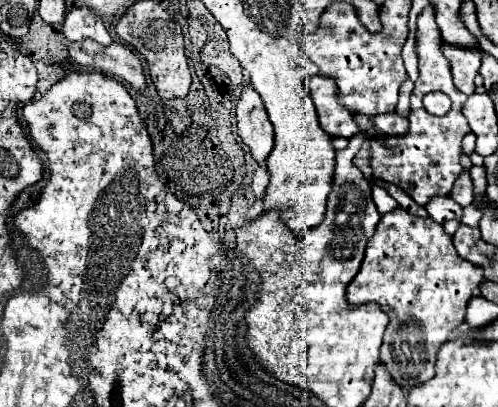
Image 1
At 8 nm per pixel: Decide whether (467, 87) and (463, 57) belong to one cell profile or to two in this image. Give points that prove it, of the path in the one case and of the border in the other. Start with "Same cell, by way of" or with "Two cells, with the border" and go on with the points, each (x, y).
Same cell, by way of (470, 72)

